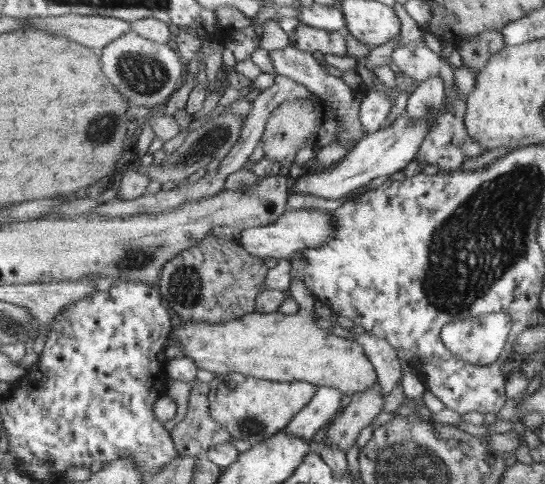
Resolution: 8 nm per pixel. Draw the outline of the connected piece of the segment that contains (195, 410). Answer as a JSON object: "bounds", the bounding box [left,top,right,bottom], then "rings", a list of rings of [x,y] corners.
{"bounds":[170,381,231,457],"rings":[[[194,381],[191,402],[182,421],[170,431],[181,455],[199,457],[217,444],[230,443],[231,434],[212,417],[210,383]]]}

